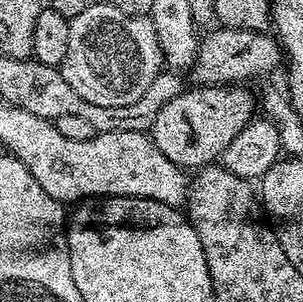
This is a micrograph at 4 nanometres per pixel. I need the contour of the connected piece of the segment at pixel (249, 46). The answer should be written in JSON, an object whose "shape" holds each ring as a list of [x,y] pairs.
{"shape":[[[225,26],[223,28],[215,28],[216,30],[212,30],[208,35],[201,37],[198,42],[198,49],[194,55],[194,67],[196,66],[196,79],[195,81],[200,84],[236,84],[243,80],[248,80],[244,78],[256,78],[259,74],[268,74],[271,70],[276,70],[280,66],[282,66],[282,51],[280,48],[279,41],[271,33],[265,32],[263,30],[235,30],[234,28],[230,28],[229,26]]]}

